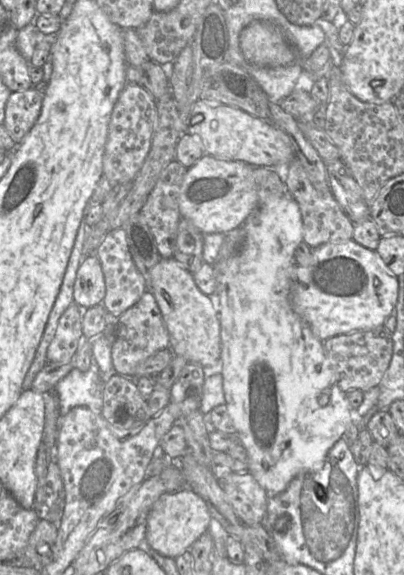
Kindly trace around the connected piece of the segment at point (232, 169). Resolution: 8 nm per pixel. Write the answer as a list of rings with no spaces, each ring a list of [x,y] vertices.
[[[205,154],[187,169],[179,193],[181,217],[189,219],[203,235],[227,233],[245,222],[258,206],[255,167],[247,162],[222,160]]]

